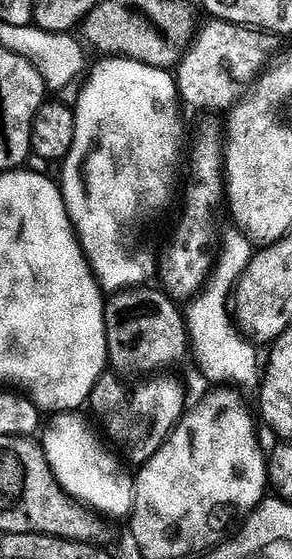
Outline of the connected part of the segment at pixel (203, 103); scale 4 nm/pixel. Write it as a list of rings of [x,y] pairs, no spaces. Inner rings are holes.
[[[212,19],[208,23],[193,40],[174,78],[178,94],[187,106],[189,103],[204,111],[228,113],[245,98],[244,90],[248,91],[261,78],[266,35],[259,29],[239,27],[236,23],[227,23],[225,19]]]

